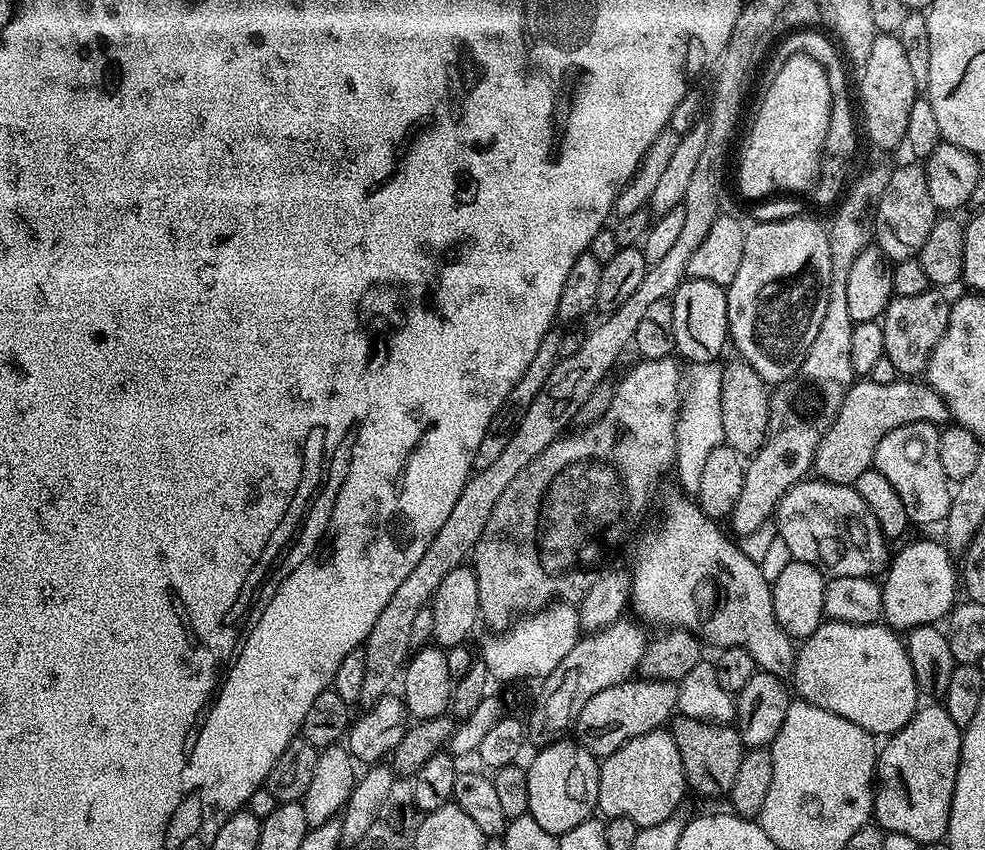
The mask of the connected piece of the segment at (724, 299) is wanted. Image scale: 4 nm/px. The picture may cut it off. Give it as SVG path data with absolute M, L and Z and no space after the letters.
M685 279L678 286L678 290L672 293L670 303L674 312L674 342L676 352L692 360L693 365L710 364L719 361L720 351L724 344L729 343L728 335L728 294L714 282L702 282L701 280Z

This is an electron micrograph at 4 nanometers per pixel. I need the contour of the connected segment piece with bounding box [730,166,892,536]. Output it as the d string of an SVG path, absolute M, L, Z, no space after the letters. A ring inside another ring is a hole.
M872 168L864 172L856 181L851 181L846 195L839 201L836 213L832 216L832 224L827 225L828 241L830 242L830 298L826 302L826 318L822 318L822 326L818 326L818 334L814 342L810 342L810 350L789 380L771 389L768 398L768 425L764 444L747 461L742 482L742 494L738 494L738 502L734 502L734 510L730 517L732 528L740 536L752 536L764 523L773 519L780 499L801 480L813 471L816 462L816 451L830 426L836 421L842 402L854 383L854 373L850 362L850 334L853 320L850 318L850 305L846 302L846 282L850 282L850 270L854 270L854 262L873 243L876 226L876 207L886 194L886 186L892 177L892 168Z

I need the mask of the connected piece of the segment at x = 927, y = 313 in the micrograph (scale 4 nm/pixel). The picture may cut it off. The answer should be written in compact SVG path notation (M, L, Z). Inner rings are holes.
M929 290L914 294L911 298L897 296L888 301L884 310L884 354L894 362L894 370L901 377L916 378L927 373L928 363L938 346L944 331L948 328L949 301L944 301L941 293Z

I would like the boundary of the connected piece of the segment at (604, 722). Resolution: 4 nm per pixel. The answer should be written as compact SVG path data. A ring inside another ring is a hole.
M633 678L623 680L610 690L601 690L582 706L574 725L575 739L597 758L614 754L626 742L642 734L650 734L655 728L664 728L677 715L678 687L670 681Z

